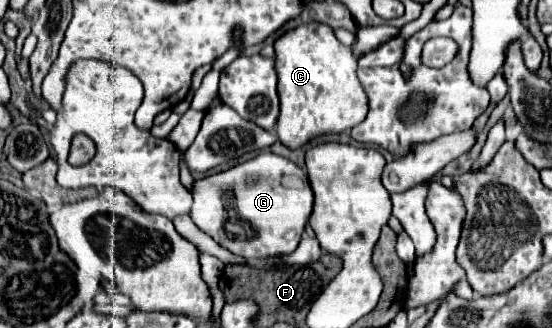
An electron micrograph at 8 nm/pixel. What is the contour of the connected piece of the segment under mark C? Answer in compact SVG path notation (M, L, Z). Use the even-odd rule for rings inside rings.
M321 22L301 24L275 40L277 92L281 114L277 136L287 148L299 148L309 138L327 132L349 132L367 114L367 96L357 80L357 58L343 46L331 26Z

